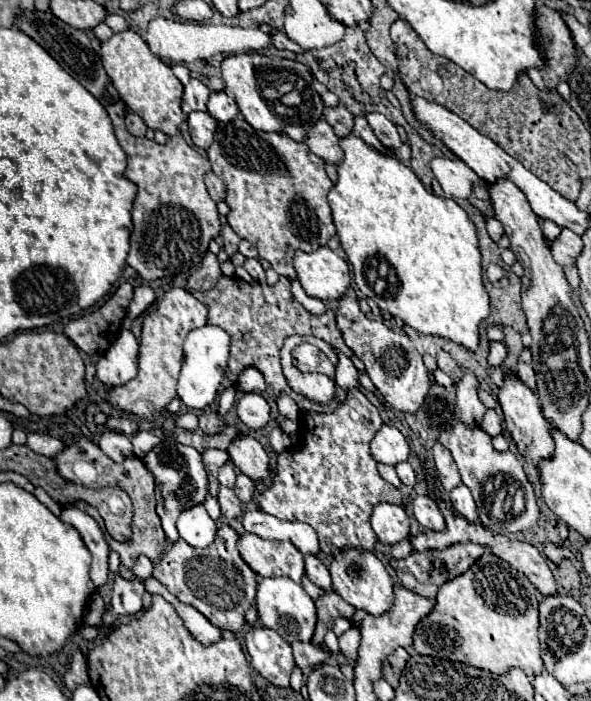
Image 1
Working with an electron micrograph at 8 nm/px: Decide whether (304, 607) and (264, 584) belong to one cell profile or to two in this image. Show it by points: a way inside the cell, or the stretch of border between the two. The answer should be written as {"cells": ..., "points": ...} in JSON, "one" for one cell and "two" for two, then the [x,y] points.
{"cells":"one","points":[[299,610],[282,598]]}

